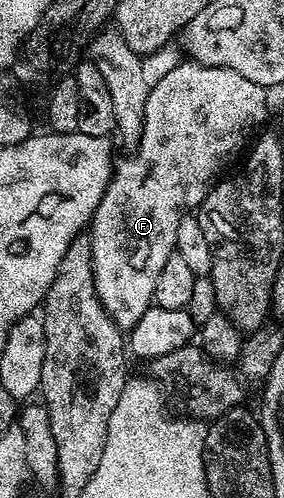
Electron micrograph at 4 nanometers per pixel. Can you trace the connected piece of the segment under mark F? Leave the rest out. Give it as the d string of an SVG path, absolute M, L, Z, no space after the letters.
M189 60L179 61L178 66L172 68L172 72L168 72L168 76L164 76L164 80L160 80L156 85L151 86L148 104L144 108L144 128L137 147L133 152L127 153L130 155L123 162L121 159L115 165L114 176L111 178L88 227L96 296L104 308L104 312L108 312L108 316L118 325L119 330L128 332L136 324L136 320L140 320L140 316L144 316L144 312L150 310L154 300L154 293L156 292L156 279L160 276L160 268L164 268L164 260L168 260L168 256L175 253L176 228L178 227L179 218L183 217L185 211L182 209L185 206L201 207L203 200L206 199L207 192L215 185L216 179L219 177L218 169L221 168L222 162L236 157L242 149L243 153L247 149L248 143L255 137L256 132L265 127L262 125L266 122L266 94L268 94L267 87L252 84L252 80L248 80L245 76L240 76L240 72L232 72L232 68L205 66L199 62Z

